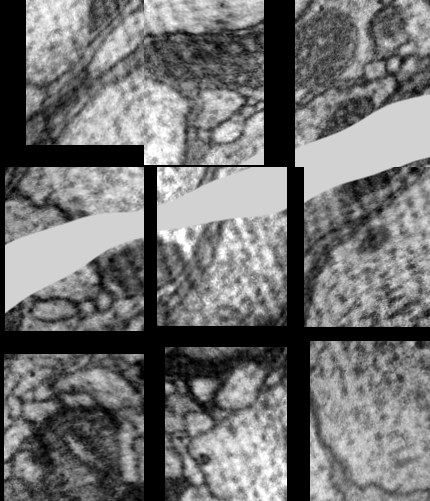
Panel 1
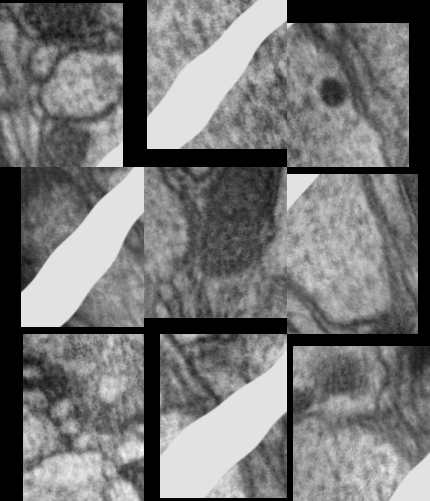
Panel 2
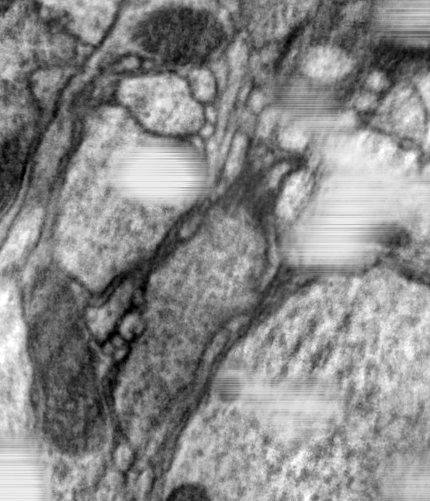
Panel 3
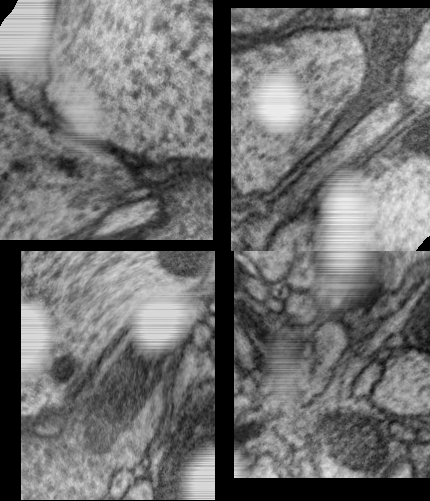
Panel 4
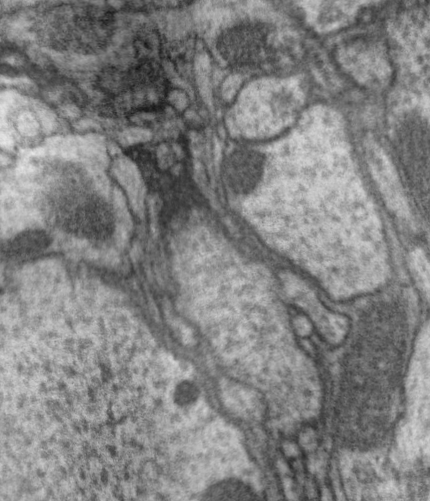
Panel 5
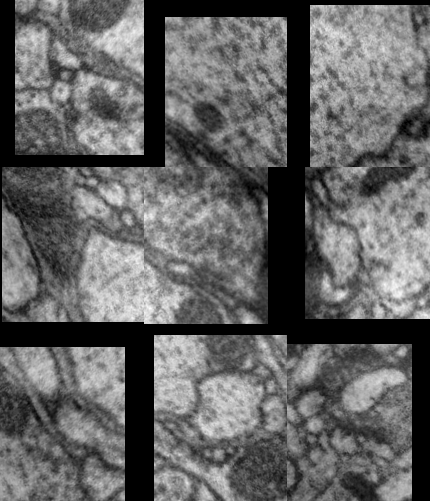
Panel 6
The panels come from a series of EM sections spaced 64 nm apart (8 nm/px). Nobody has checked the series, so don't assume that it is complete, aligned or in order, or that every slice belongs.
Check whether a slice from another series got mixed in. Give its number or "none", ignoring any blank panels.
none

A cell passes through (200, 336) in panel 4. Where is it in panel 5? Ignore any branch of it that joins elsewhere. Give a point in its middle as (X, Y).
(308, 438)

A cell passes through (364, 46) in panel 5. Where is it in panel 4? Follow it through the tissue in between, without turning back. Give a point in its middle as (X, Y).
(293, 250)

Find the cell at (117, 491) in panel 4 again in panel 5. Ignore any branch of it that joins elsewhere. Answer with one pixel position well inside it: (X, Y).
(304, 327)

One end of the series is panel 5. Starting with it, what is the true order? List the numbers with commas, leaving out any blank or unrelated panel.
5, 2, 3, 6, 1, 4

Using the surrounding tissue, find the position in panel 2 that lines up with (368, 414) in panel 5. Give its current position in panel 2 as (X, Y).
(237, 239)

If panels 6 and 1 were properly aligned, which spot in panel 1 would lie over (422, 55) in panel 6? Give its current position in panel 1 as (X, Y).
(406, 493)

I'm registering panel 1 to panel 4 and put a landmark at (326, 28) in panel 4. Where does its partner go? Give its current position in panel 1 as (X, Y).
(188, 128)

